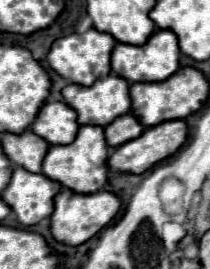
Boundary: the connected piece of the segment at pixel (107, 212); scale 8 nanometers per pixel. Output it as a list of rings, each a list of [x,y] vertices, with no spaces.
[[[61,189],[61,193],[55,195],[55,211],[51,215],[51,235],[57,243],[77,247],[85,241],[89,241],[93,235],[97,235],[105,225],[111,223],[111,219],[117,215],[121,207],[121,201],[107,191],[99,191],[93,195],[77,195],[69,189]]]

